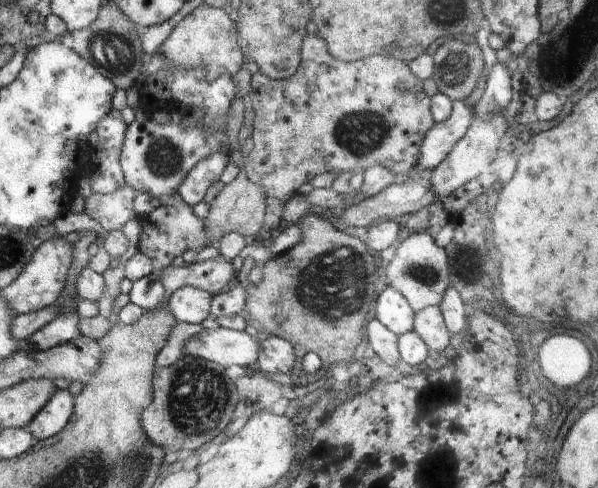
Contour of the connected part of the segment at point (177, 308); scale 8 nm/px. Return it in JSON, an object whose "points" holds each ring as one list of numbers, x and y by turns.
{"points":[[183,286,167,296,170,312,178,322,201,324,209,317,213,295,201,288]]}

